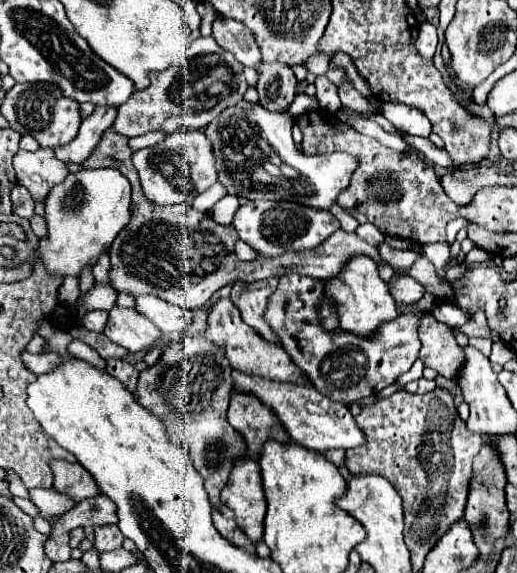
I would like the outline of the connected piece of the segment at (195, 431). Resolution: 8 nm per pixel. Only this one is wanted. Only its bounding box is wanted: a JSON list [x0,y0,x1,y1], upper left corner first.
[138,338,246,518]

